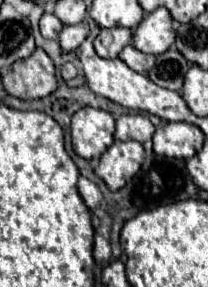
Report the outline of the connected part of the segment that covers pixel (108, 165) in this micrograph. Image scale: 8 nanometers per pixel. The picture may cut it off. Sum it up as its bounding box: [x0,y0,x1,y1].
[95,141,145,191]

